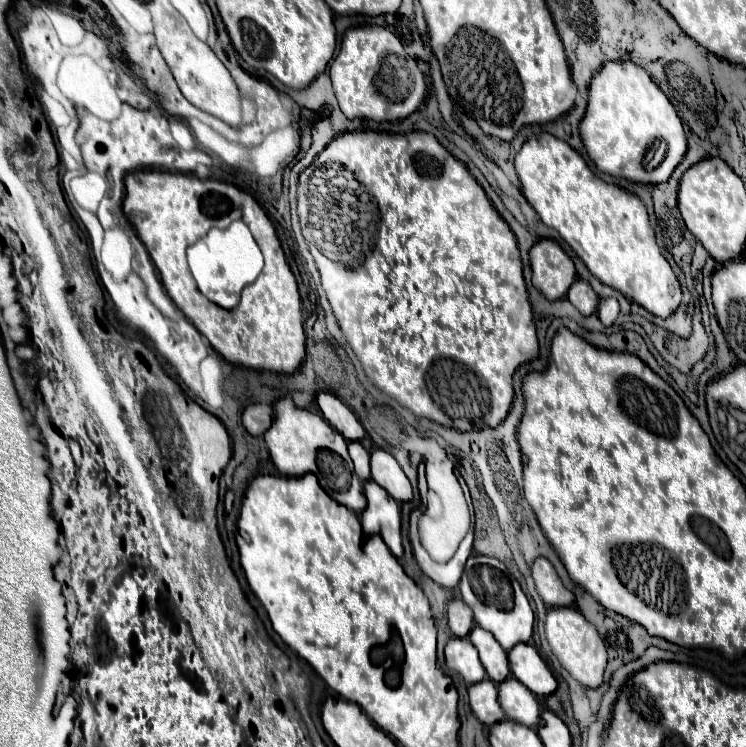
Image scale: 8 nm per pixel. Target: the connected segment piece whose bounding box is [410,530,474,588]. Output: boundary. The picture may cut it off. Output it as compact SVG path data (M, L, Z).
M468 530L468 536L462 540L462 546L458 548L458 552L454 554L452 560L440 564L432 558L428 558L428 552L424 550L424 546L420 544L416 532L412 532L410 536L410 542L412 542L412 548L414 548L414 556L418 560L418 566L422 568L422 572L426 576L430 576L434 582L438 582L440 586L444 588L456 588L456 584L460 582L460 576L462 576L462 570L464 570L464 564L468 560L468 556L472 554L472 542L474 542L474 534Z

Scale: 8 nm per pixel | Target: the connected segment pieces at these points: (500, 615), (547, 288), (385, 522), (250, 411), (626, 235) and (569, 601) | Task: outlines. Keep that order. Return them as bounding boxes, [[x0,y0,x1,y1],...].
[[460,582,534,650],[530,240,576,300],[360,480,402,558],[242,404,274,436],[516,132,680,318],[532,558,574,608]]

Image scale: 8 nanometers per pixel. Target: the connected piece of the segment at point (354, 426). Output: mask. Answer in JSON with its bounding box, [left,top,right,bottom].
[316,392,366,442]

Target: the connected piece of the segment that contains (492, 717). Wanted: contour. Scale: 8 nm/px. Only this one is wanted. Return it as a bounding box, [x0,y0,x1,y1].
[468,680,504,726]

